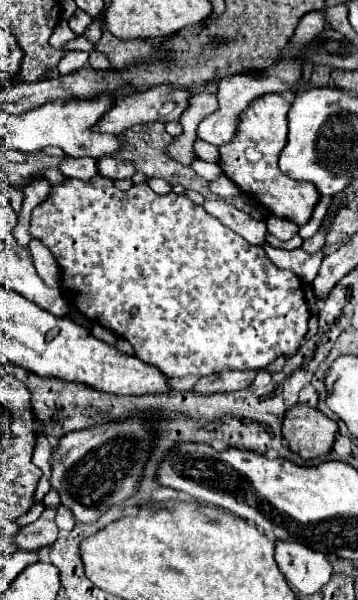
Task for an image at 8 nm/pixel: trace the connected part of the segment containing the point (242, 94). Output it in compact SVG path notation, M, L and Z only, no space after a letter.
M285 61L285 65L281 65L281 69L277 69L277 73L273 73L273 77L249 77L249 75L241 73L241 75L229 75L225 79L221 79L219 89L217 89L219 109L201 121L197 135L215 147L229 143L237 133L237 123L239 123L237 117L249 107L249 103L253 99L267 95L267 93L287 93L299 81L299 77L301 77L301 65L293 65L293 61Z

